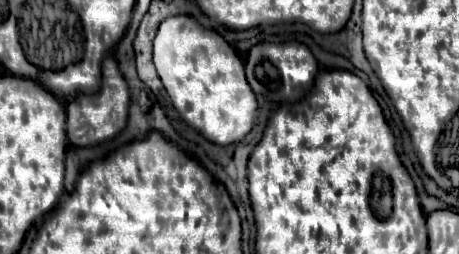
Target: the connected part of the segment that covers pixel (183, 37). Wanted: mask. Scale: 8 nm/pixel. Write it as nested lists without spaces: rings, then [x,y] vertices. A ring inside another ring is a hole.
[[[168,16],[154,40],[154,64],[174,108],[204,138],[226,146],[252,130],[256,96],[246,82],[242,60],[218,32],[204,28],[194,16]]]

